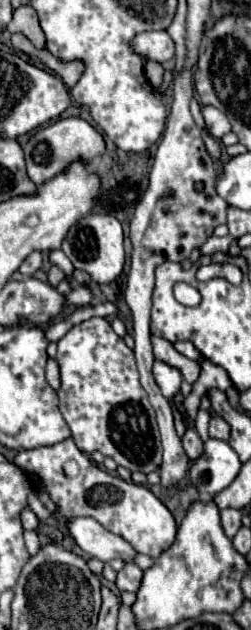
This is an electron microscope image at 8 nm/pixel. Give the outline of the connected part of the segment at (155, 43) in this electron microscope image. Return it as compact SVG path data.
M165 30L137 34L131 40L131 50L137 56L145 60L155 60L155 62L167 62L175 56L175 44Z

